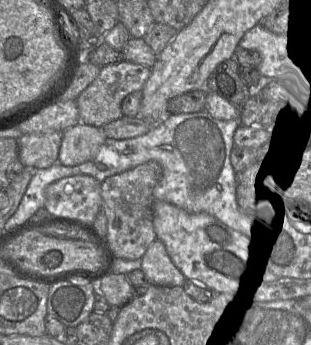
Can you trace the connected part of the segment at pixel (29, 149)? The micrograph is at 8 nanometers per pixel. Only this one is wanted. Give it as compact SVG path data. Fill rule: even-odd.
M63 131L24 134L18 139L18 159L24 167L49 168L58 162Z

